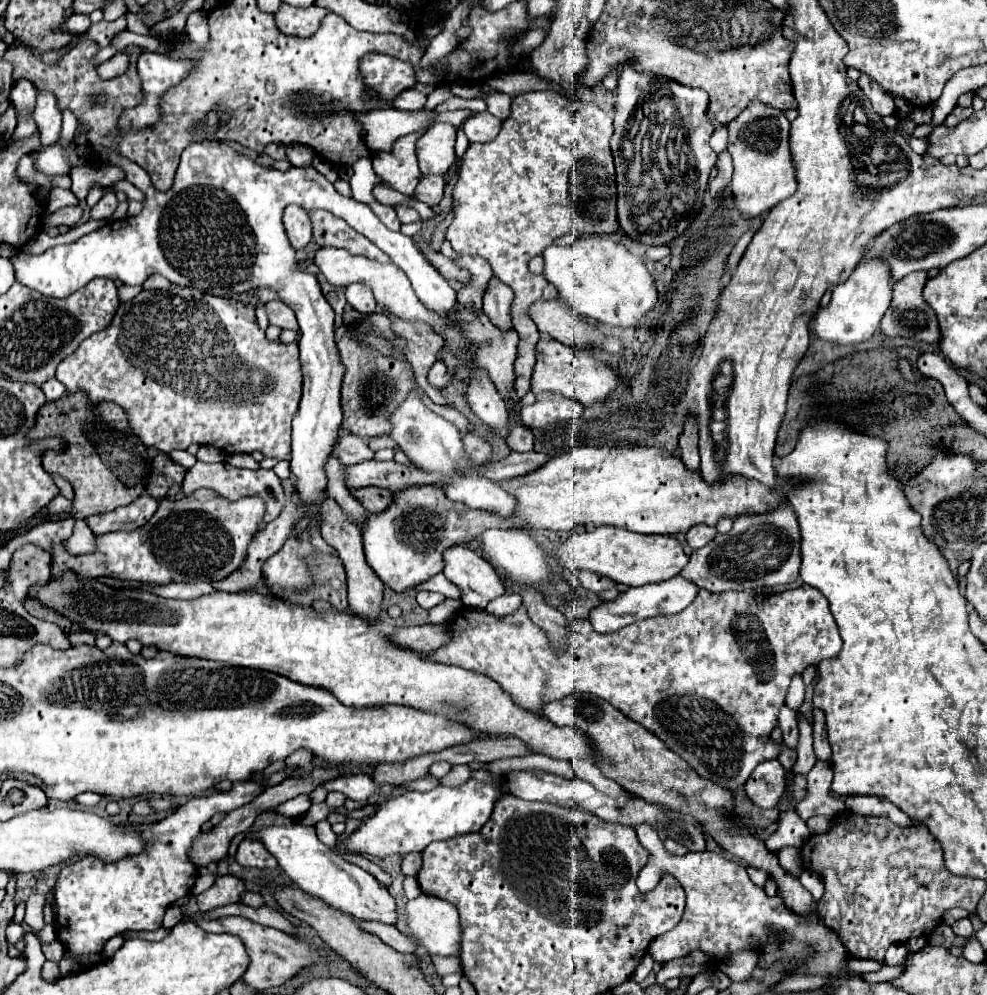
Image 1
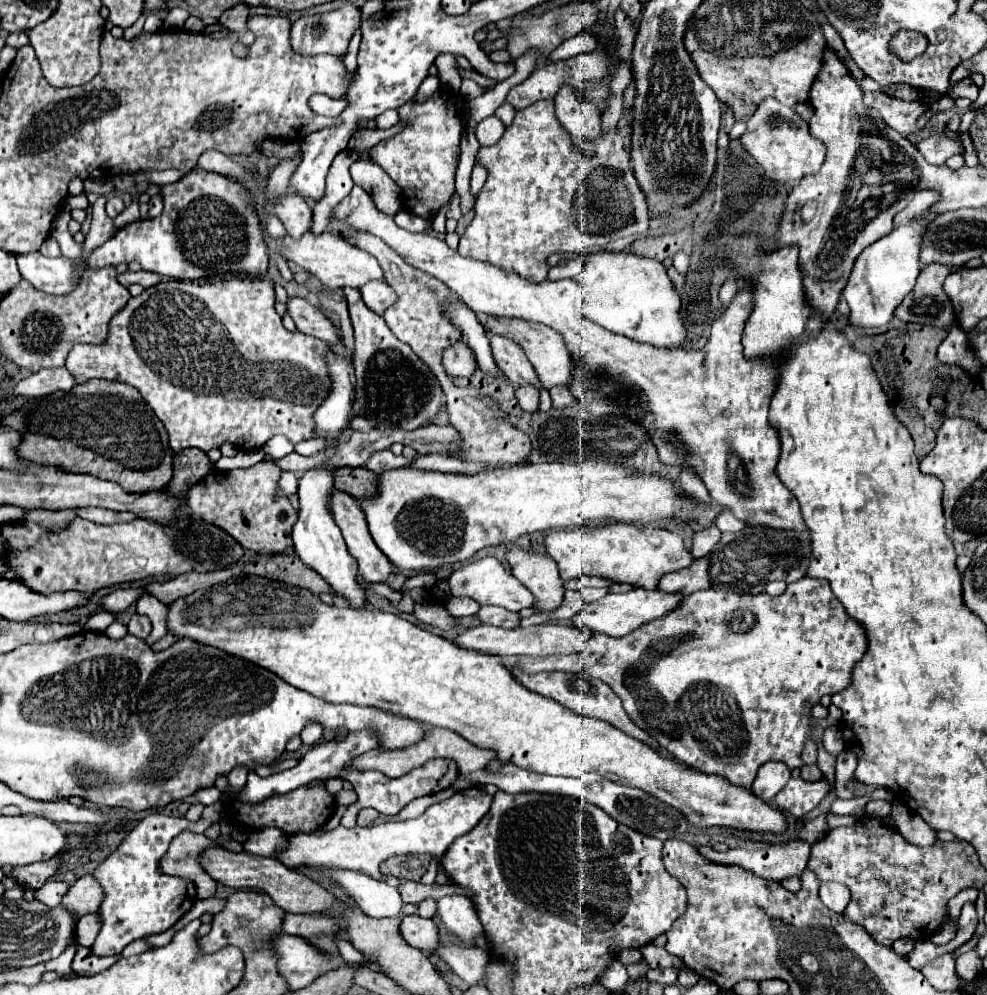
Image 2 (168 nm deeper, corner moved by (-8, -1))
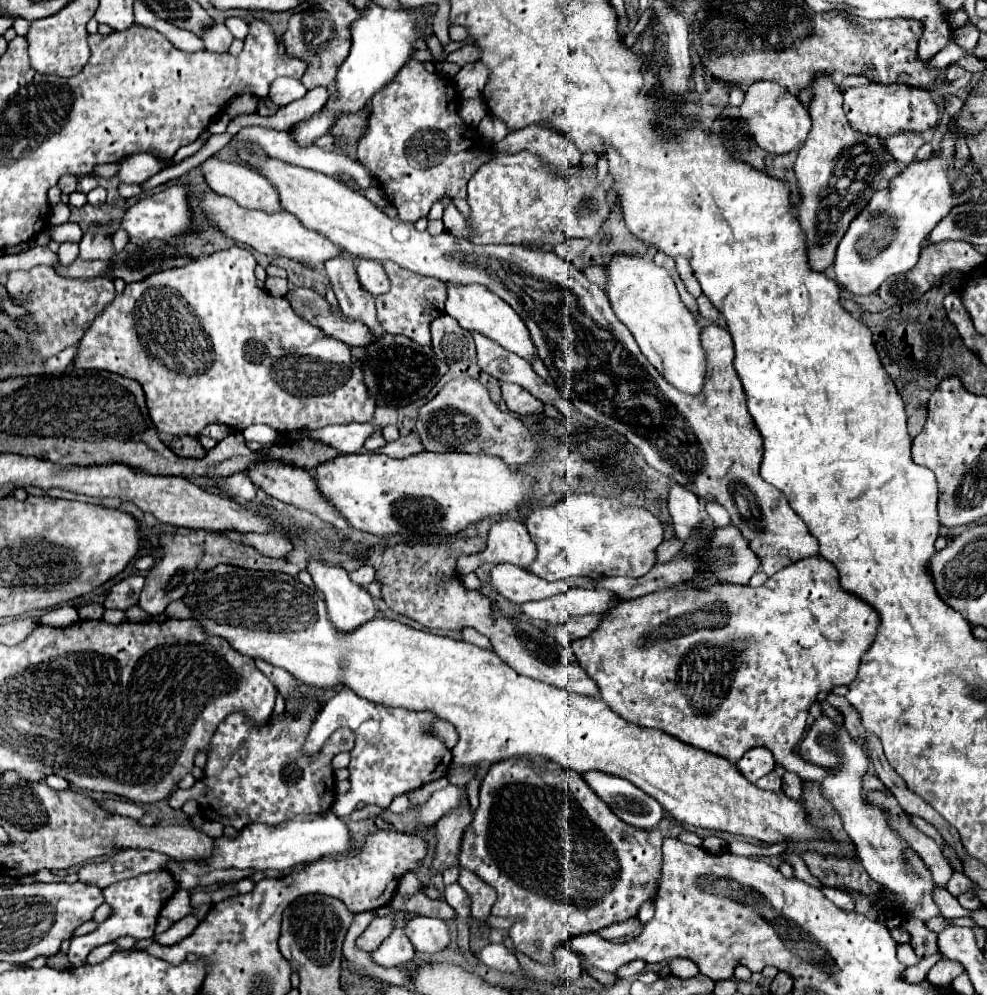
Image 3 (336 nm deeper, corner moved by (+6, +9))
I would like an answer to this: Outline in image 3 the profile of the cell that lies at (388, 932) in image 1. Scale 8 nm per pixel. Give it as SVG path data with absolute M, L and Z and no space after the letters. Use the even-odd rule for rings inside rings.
M488 943L480 953L478 953L480 963L484 963L490 969L496 971L504 971L504 973L512 973L518 971L518 961L516 957L504 947L504 945L492 945Z

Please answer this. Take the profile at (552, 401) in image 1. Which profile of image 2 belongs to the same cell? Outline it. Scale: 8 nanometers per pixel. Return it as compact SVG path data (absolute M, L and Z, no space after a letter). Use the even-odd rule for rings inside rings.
M562 385L550 389L550 395L552 395L554 407L568 407L574 401L574 395L570 393L570 389L568 387L562 387Z

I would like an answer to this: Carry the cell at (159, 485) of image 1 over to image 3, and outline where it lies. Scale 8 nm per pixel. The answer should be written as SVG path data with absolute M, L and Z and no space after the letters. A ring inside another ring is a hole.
M174 437L170 443L170 451L176 453L178 457L194 457L194 459L206 455L204 447L200 447L200 441L192 437Z

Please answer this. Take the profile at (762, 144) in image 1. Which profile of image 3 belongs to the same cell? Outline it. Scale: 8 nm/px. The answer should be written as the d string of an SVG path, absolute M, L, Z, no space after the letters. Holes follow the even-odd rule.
M758 81L748 87L746 99L740 107L740 119L746 123L748 133L758 143L758 147L774 155L784 155L800 149L810 133L808 111L800 105L798 97L788 95L788 91L784 91L784 87L774 81Z

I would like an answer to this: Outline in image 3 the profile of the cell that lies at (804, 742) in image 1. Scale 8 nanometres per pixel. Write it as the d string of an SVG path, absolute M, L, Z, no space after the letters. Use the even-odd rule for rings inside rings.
M786 771L784 777L782 777L782 787L784 787L782 791L784 791L788 797L798 799L800 793L802 793L802 779L800 779L796 773Z

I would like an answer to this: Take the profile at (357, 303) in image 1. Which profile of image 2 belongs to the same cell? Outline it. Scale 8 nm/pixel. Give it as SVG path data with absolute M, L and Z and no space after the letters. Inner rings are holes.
M370 281L360 289L360 293L362 293L364 303L370 309L374 309L378 315L382 315L396 301L396 293L394 289L390 289L386 281Z

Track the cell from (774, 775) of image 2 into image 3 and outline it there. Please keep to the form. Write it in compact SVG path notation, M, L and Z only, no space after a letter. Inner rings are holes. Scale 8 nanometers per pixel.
M754 747L750 749L740 761L738 761L738 769L740 773L750 781L756 783L760 777L768 775L774 769L776 761L772 757L772 753L766 747Z

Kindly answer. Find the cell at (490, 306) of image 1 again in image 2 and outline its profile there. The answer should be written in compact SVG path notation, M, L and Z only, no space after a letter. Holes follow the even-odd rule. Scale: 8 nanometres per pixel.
M496 337L490 341L490 347L492 347L494 361L498 365L498 371L504 377L508 377L518 387L534 385L534 387L542 389L542 383L538 381L534 367L526 359L526 355L518 343L514 343L512 339L506 339L506 337Z

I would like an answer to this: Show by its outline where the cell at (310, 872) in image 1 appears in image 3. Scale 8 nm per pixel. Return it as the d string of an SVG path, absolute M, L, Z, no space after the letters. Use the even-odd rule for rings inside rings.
M422 915L412 917L406 923L404 933L412 941L414 949L422 953L438 953L446 949L446 945L450 943L450 933L446 923L434 917L422 917Z

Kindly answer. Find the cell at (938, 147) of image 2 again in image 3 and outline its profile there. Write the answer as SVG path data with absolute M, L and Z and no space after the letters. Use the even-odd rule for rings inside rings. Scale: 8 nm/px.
M896 133L890 139L886 139L888 151L892 151L892 157L900 163L912 163L916 151L924 145L924 139L918 133Z

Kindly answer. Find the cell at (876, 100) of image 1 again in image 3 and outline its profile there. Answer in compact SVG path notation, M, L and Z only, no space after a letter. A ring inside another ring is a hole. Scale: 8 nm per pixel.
M868 83L844 89L844 113L856 131L866 135L880 135L882 139L900 131L924 133L928 129L934 129L940 117L938 105L934 103L928 91L902 83L900 83L900 93L896 93L896 87L880 83Z

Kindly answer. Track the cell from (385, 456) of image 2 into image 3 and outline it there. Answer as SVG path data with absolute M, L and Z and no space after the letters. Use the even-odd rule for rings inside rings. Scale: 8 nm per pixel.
M400 437L400 439L390 441L384 447L376 449L374 453L384 453L384 455L390 455L390 457L408 457L408 455L420 453L420 451L424 451L424 447L416 437Z

